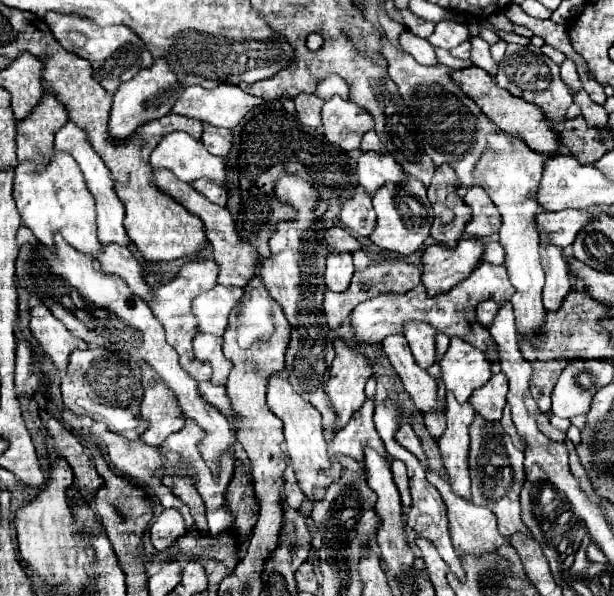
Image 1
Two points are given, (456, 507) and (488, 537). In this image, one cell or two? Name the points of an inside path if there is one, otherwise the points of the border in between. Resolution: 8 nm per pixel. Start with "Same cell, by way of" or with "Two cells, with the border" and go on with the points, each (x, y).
Same cell, by way of (476, 517)

